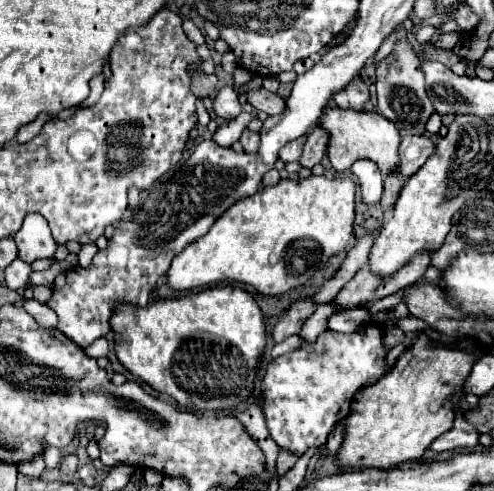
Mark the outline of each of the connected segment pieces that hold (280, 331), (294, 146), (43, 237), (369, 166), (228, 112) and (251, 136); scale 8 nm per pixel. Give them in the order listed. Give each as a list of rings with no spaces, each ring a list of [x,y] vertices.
[[[312,298],[292,302],[292,306],[284,312],[284,316],[278,320],[278,324],[272,330],[274,340],[284,342],[286,338],[300,334],[304,322],[314,314],[314,310],[316,310],[316,302]]]
[[[304,136],[302,138],[298,138],[298,140],[294,140],[294,142],[290,142],[290,144],[286,144],[284,148],[282,148],[282,152],[280,152],[280,158],[288,164],[288,162],[298,162],[298,158],[302,156],[302,146],[304,146]]]
[[[28,214],[24,218],[22,228],[14,234],[14,242],[18,246],[18,258],[22,258],[26,264],[42,258],[52,258],[58,248],[46,218],[40,214]]]
[[[358,160],[352,166],[352,174],[356,176],[360,190],[362,190],[362,200],[366,206],[376,206],[382,196],[382,174],[370,160]]]
[[[224,86],[218,90],[216,100],[214,100],[214,112],[216,112],[216,116],[220,116],[224,120],[232,120],[242,112],[238,94],[234,92],[232,86]]]
[[[244,130],[242,136],[240,136],[240,144],[244,146],[244,152],[246,154],[254,154],[258,152],[258,144],[260,144],[260,136],[250,132],[250,130]]]

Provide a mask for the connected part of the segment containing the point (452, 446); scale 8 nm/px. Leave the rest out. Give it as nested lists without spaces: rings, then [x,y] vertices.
[[[462,410],[458,412],[452,430],[444,432],[442,436],[438,436],[432,444],[430,450],[434,452],[444,452],[444,450],[456,450],[456,448],[472,448],[478,444],[478,432],[474,430],[474,426],[470,426],[464,416]]]

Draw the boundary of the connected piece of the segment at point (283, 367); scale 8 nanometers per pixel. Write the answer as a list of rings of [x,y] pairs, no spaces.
[[[366,324],[354,334],[322,332],[316,344],[272,360],[264,376],[262,408],[268,420],[268,430],[280,448],[304,454],[312,446],[326,444],[330,430],[346,420],[354,394],[368,382],[384,376],[382,330],[376,324]]]

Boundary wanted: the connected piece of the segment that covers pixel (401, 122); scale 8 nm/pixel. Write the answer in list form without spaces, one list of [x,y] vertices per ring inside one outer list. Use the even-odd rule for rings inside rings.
[[[400,42],[390,56],[376,66],[376,88],[378,88],[378,110],[392,120],[402,136],[424,134],[426,122],[434,114],[434,106],[426,94],[426,82],[420,68],[418,52],[408,42]]]

